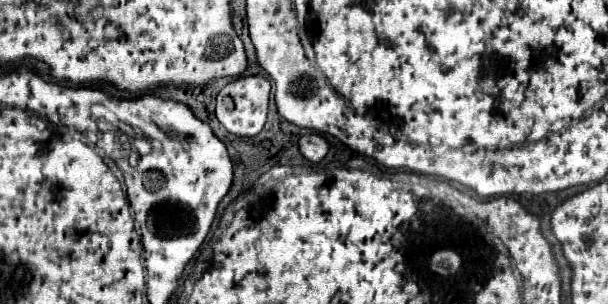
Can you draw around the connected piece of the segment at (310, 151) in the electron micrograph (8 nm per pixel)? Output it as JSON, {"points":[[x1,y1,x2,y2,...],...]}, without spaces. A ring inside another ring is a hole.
{"points":[[306,134,306,136,302,136,298,146,300,146,302,156,306,160,310,160,312,164,318,164,330,150,330,144,320,134]]}

